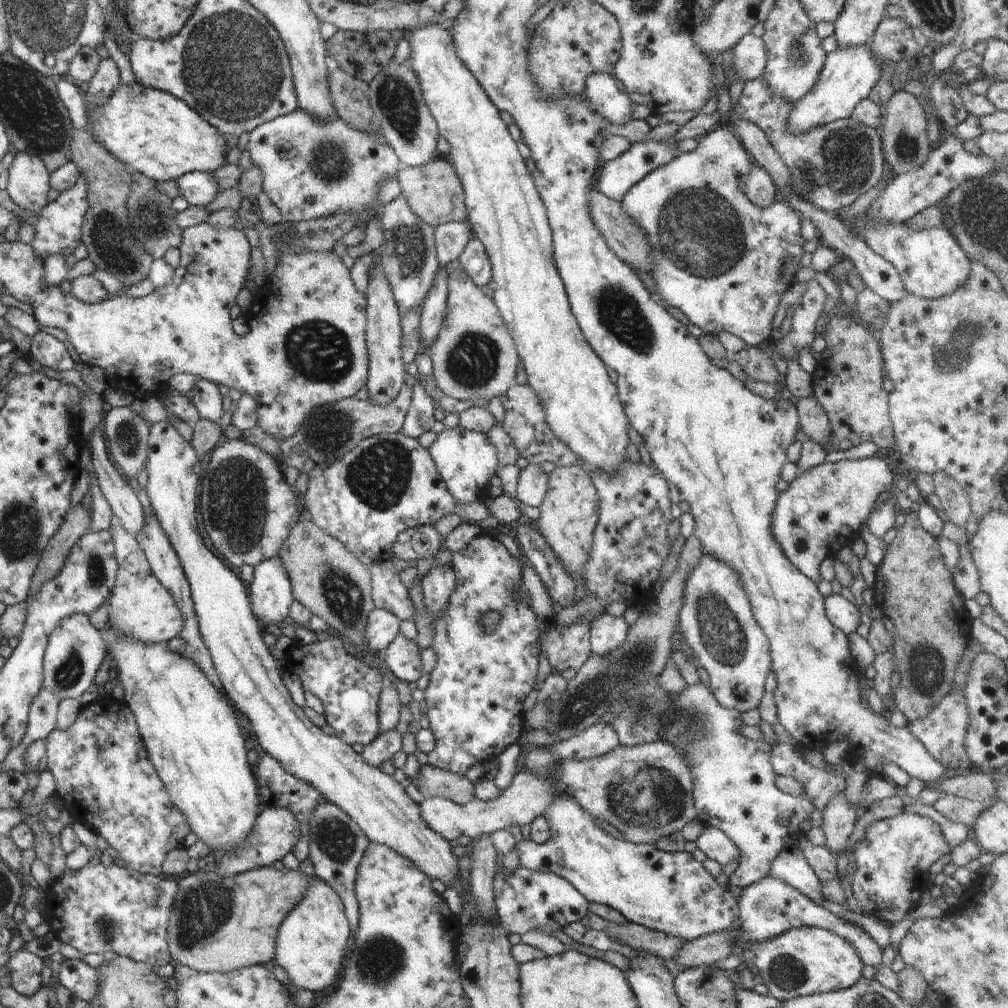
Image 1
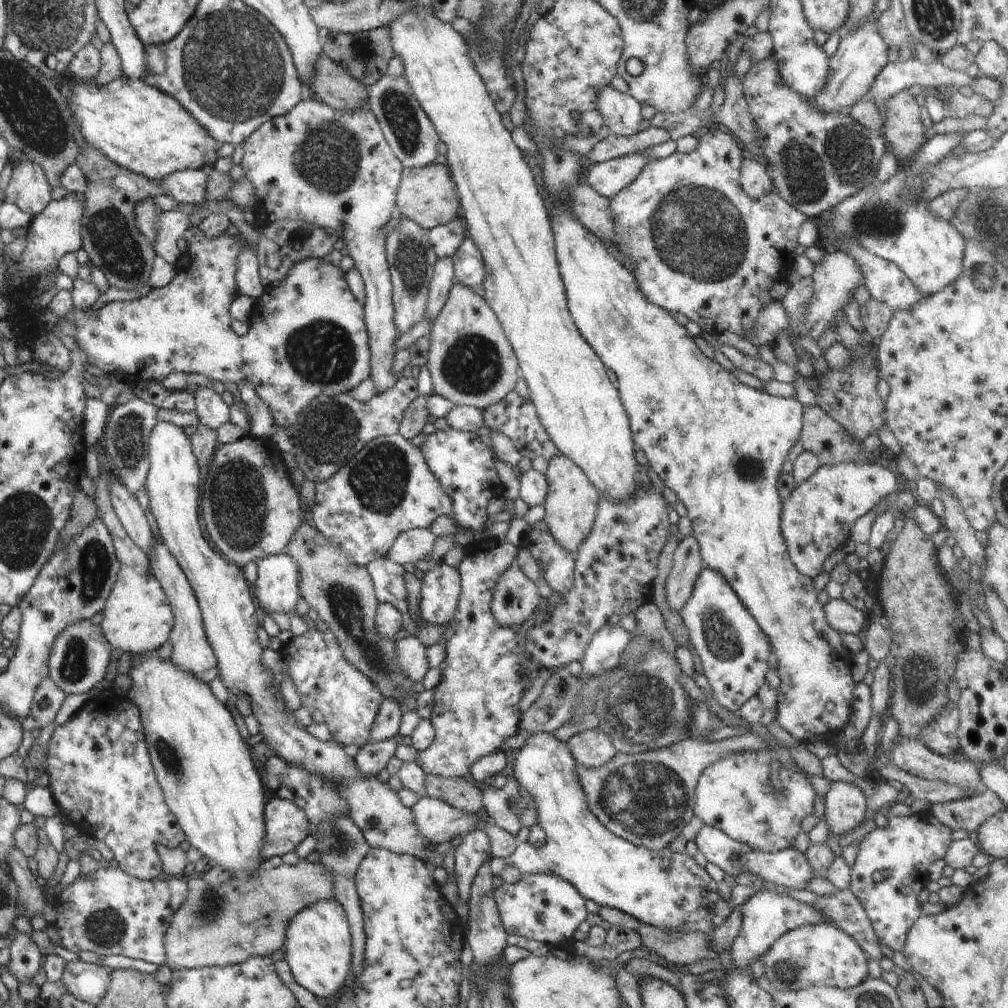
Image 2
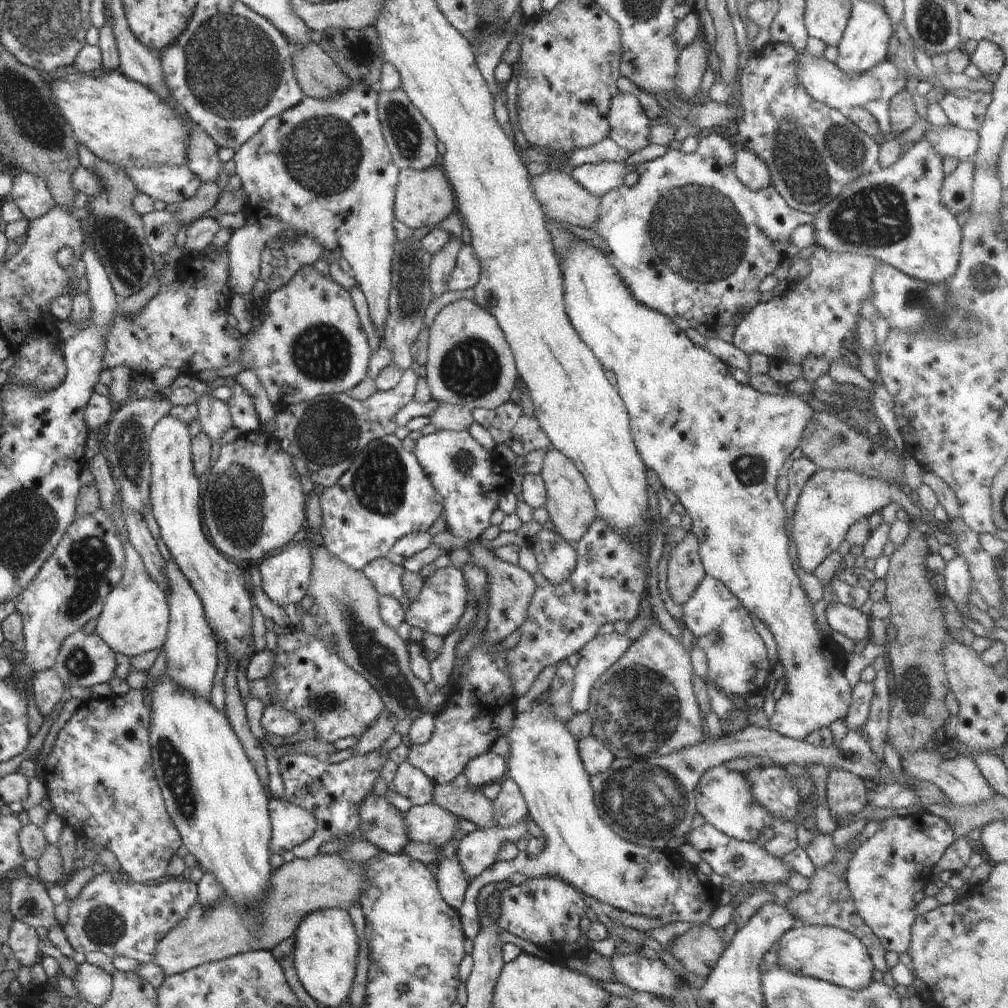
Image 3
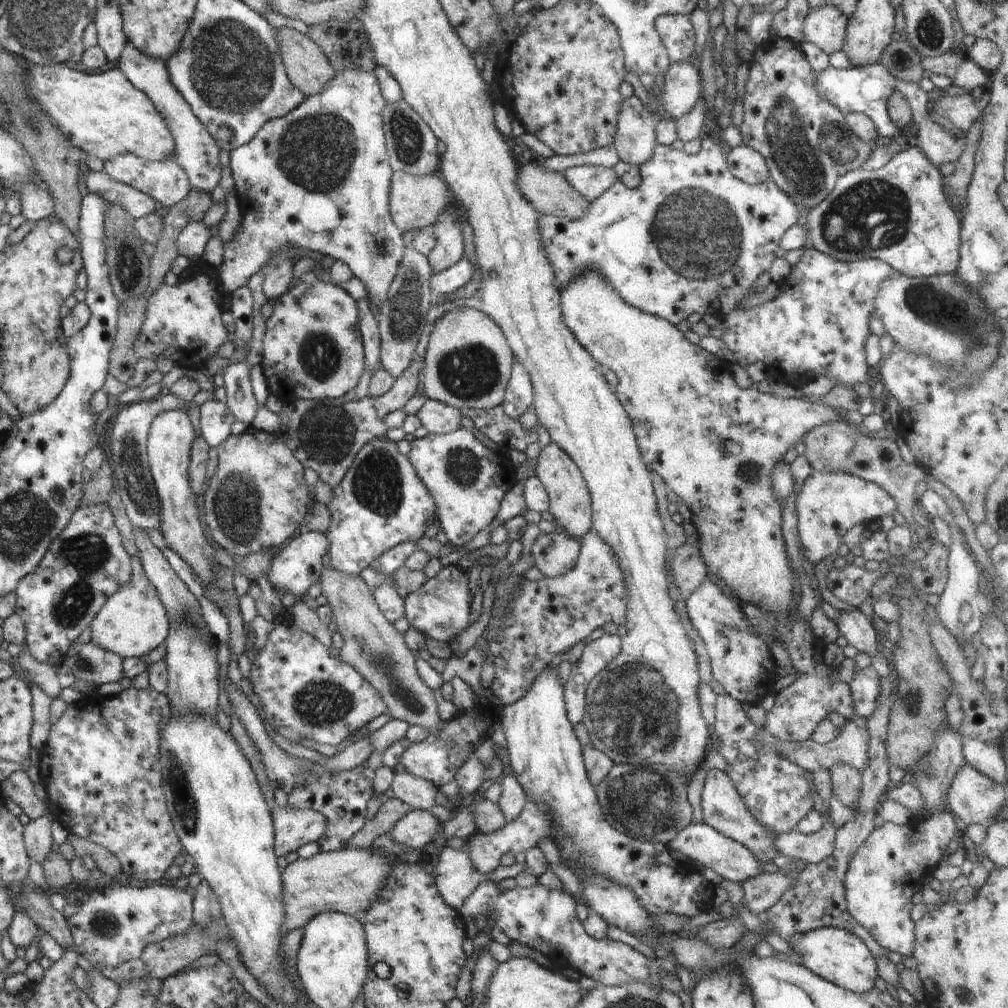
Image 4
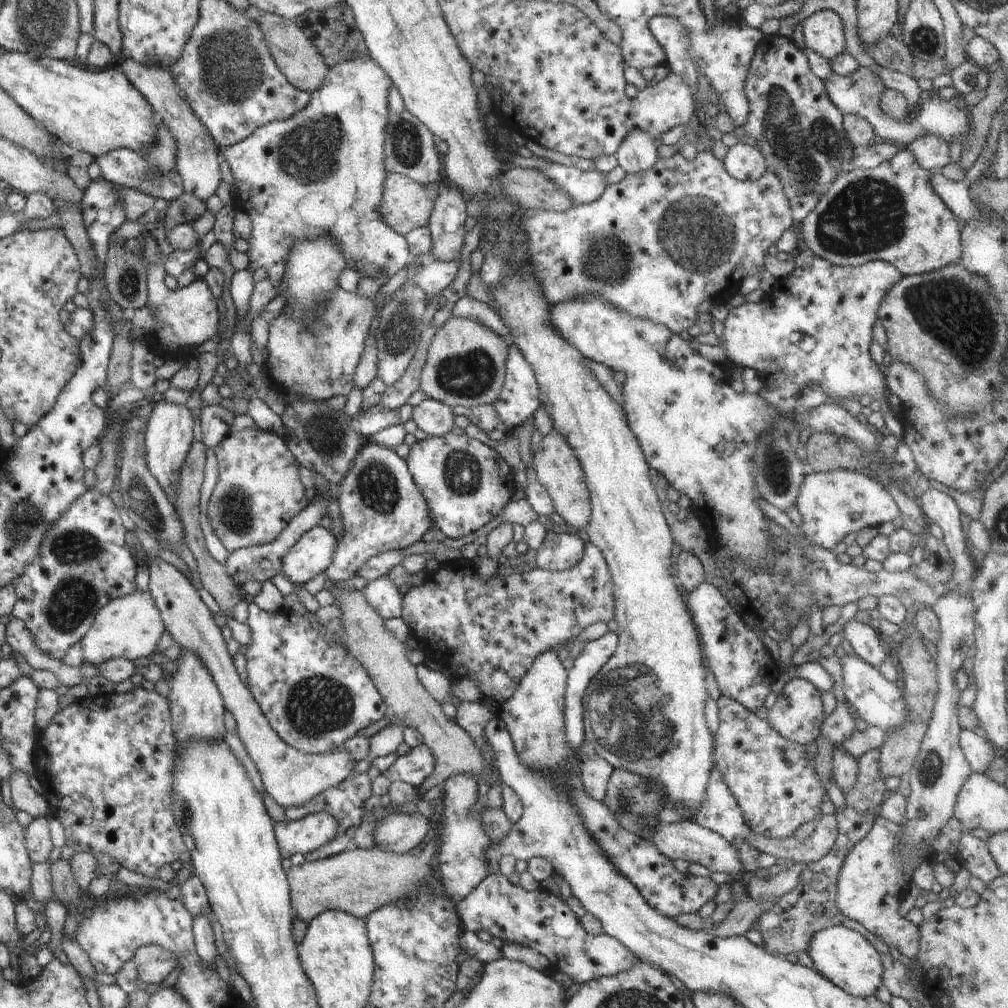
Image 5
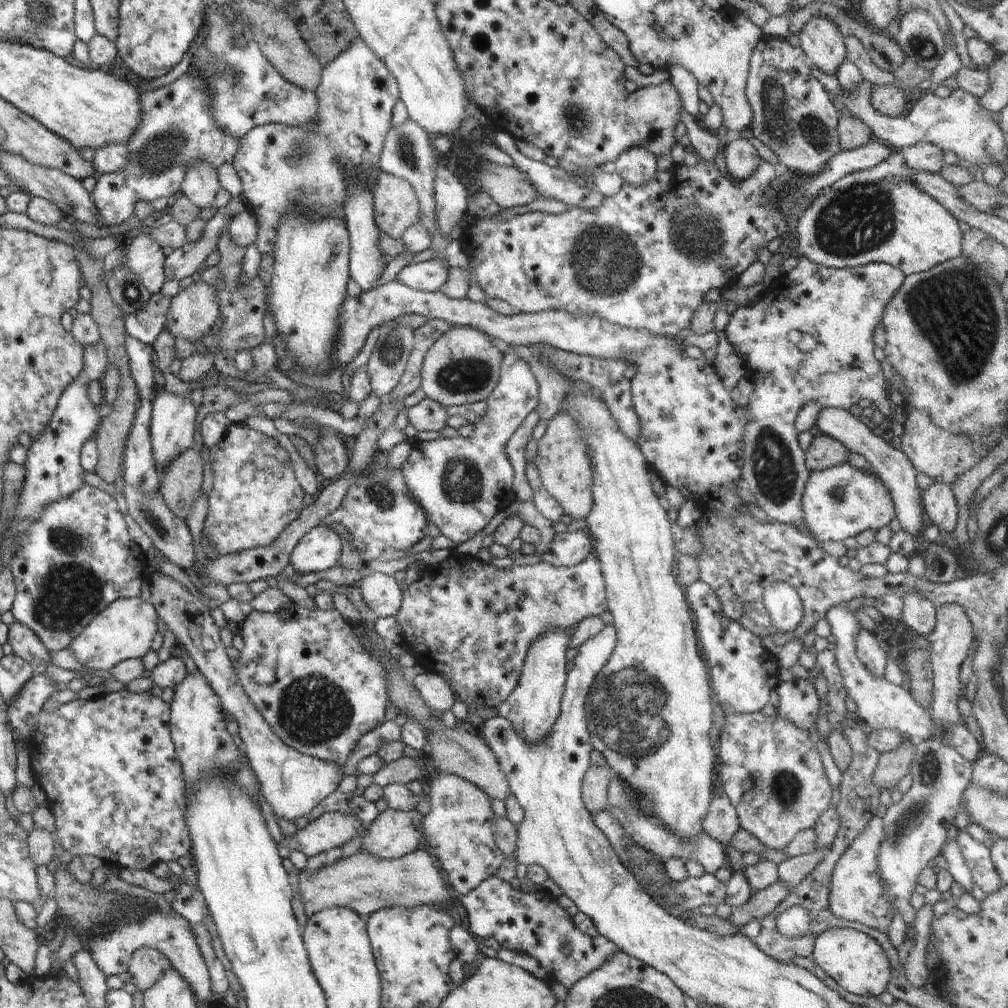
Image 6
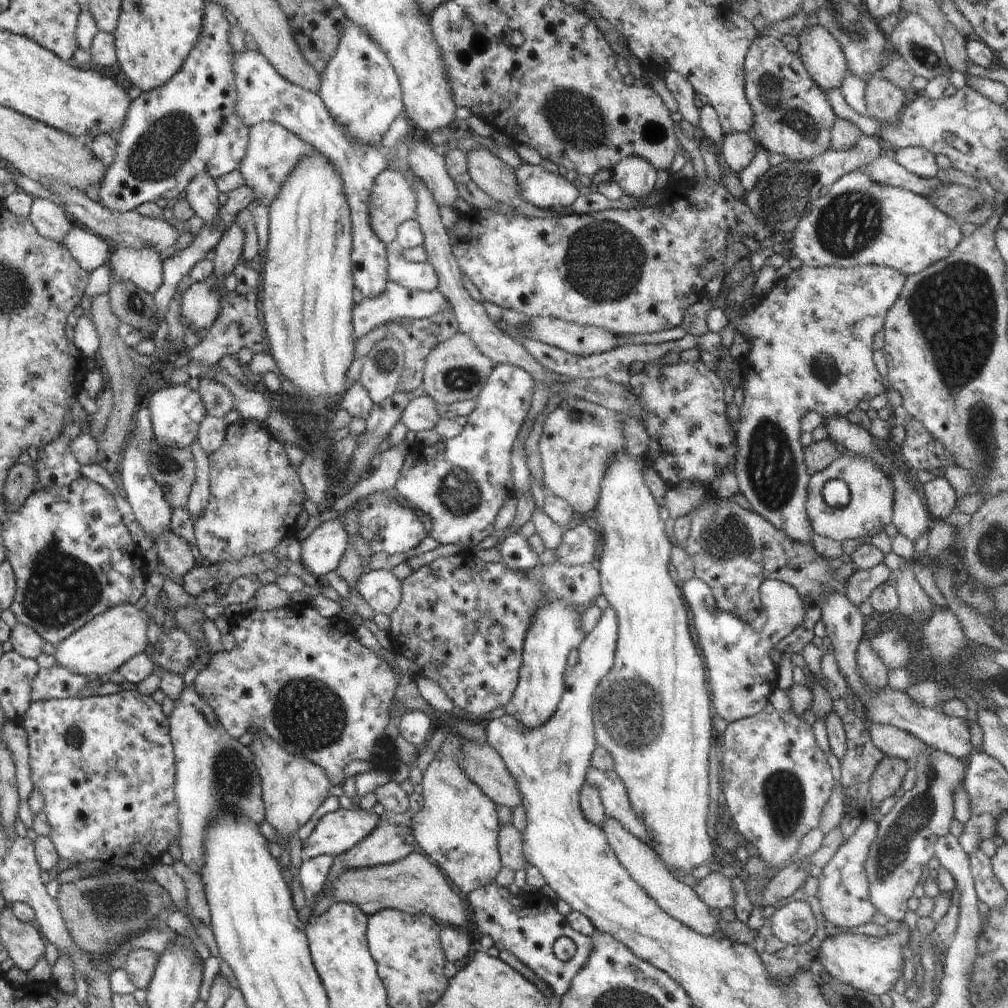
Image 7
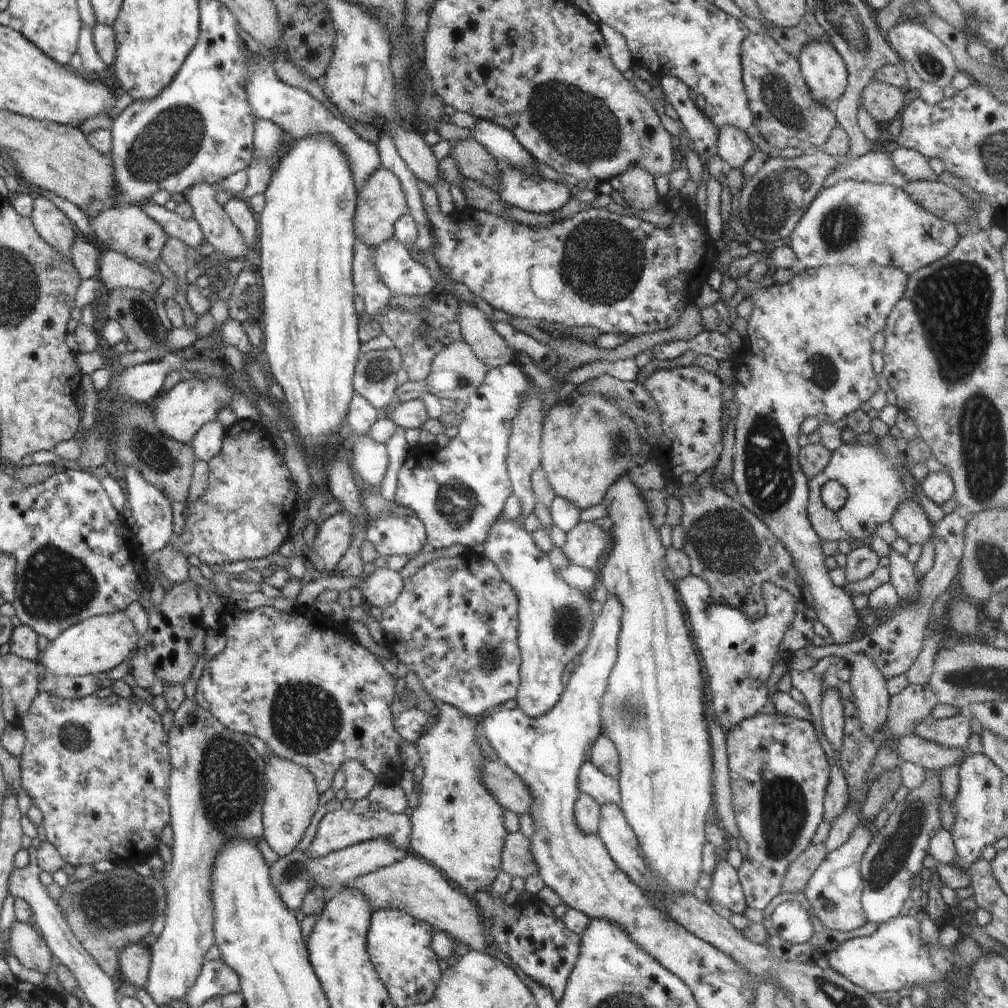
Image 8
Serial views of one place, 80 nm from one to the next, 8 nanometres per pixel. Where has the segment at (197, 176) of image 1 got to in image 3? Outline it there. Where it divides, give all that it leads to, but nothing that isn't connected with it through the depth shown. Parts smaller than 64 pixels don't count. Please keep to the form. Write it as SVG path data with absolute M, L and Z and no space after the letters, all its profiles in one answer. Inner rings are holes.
M160 165L152 167L126 167L123 168L126 171L127 177L132 179L132 182L136 185L140 193L147 194L153 199L163 200L166 204L183 203L188 199L191 199L202 184L197 176L192 174L188 165L182 166L170 166Z

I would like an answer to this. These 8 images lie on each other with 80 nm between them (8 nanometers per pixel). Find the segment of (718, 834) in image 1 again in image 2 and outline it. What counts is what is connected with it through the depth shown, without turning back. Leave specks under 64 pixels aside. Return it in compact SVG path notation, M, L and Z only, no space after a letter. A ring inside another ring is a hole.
M704 825L694 840L697 850L704 854L704 858L718 868L722 868L725 874L730 874L739 880L742 872L755 872L764 878L770 884L784 886L787 890L804 890L808 882L814 878L812 869L804 854L797 851L793 846L778 852L762 853L752 850L752 847L746 846L741 842L732 840L727 834L724 834L717 828Z

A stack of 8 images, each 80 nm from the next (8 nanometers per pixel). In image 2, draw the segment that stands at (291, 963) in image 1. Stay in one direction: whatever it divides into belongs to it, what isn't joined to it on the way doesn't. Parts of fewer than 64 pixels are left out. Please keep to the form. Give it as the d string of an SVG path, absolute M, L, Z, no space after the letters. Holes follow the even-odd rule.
M320 899L318 902L305 906L299 913L296 913L288 923L285 930L285 939L283 942L284 962L288 964L295 981L307 988L320 998L332 998L338 994L344 985L349 983L352 976L352 937L351 930L346 918L345 910L336 899Z

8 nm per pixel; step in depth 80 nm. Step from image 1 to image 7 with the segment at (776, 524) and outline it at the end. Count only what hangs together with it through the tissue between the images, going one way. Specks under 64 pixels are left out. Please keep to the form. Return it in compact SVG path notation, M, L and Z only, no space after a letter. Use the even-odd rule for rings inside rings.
M840 456L832 461L824 470L813 473L809 477L806 512L814 533L834 540L862 540L864 536L874 536L891 523L893 517L894 493L890 478L873 462L861 456ZM832 479L842 479L848 485L851 494L844 508L832 508L826 504L822 496L823 486Z

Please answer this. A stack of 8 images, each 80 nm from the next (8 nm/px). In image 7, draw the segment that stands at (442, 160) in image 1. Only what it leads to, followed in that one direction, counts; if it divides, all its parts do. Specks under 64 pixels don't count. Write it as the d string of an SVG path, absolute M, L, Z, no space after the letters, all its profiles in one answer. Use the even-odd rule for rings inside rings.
M384 169L374 179L372 194L369 196L369 225L380 241L390 244L397 238L397 228L416 216L417 198L409 182L396 171Z

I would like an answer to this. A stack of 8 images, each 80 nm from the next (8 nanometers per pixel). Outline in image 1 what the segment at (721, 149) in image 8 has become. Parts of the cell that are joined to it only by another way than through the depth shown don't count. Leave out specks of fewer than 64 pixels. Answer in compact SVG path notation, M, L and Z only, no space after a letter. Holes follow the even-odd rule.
M756 163L751 166L751 171L745 180L745 193L756 206L764 209L779 197L770 175Z

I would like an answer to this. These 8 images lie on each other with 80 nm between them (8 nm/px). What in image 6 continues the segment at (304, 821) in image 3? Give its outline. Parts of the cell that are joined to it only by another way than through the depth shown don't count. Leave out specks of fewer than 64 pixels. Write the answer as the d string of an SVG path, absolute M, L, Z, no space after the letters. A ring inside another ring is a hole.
M325 812L308 823L305 828L297 828L294 836L284 835L277 842L280 857L288 858L293 850L311 857L336 847L342 847L362 828L364 828L364 823L354 814Z

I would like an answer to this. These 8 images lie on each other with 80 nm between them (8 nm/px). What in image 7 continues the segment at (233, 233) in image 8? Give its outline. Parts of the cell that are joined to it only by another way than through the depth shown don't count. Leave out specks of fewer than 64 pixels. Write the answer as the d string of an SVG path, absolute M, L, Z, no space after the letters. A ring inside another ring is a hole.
M201 172L187 182L182 195L190 203L196 215L204 222L210 222L215 220L221 206L218 203L220 193L215 178L206 172Z

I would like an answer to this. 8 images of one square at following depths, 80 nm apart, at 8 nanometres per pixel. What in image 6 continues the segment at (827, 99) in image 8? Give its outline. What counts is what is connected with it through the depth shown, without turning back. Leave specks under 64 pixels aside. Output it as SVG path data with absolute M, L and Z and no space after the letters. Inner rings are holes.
M814 15L799 32L800 47L807 54L809 64L814 64L816 68L828 74L835 74L840 63L847 59L847 48L838 28L832 19Z

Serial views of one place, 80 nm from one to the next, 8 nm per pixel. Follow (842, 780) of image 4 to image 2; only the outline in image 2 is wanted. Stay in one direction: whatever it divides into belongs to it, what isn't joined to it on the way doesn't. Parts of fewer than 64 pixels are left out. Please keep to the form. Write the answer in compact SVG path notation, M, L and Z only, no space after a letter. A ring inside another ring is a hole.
M833 782L824 797L826 824L834 838L856 829L864 821L868 799L855 784Z

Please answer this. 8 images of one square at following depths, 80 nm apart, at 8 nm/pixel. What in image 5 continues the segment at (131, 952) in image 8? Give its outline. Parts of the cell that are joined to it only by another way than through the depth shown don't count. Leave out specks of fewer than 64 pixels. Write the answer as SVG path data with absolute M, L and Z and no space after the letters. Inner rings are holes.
M157 944L141 946L133 959L138 970L138 982L143 986L164 982L177 967L177 956Z

